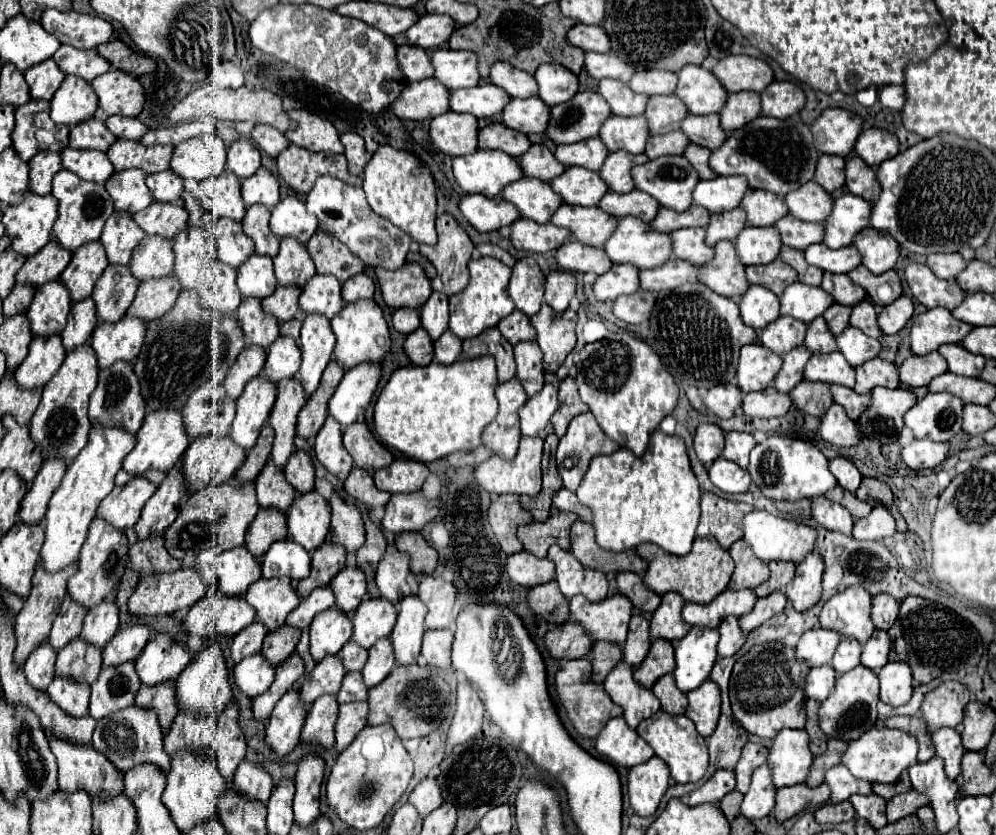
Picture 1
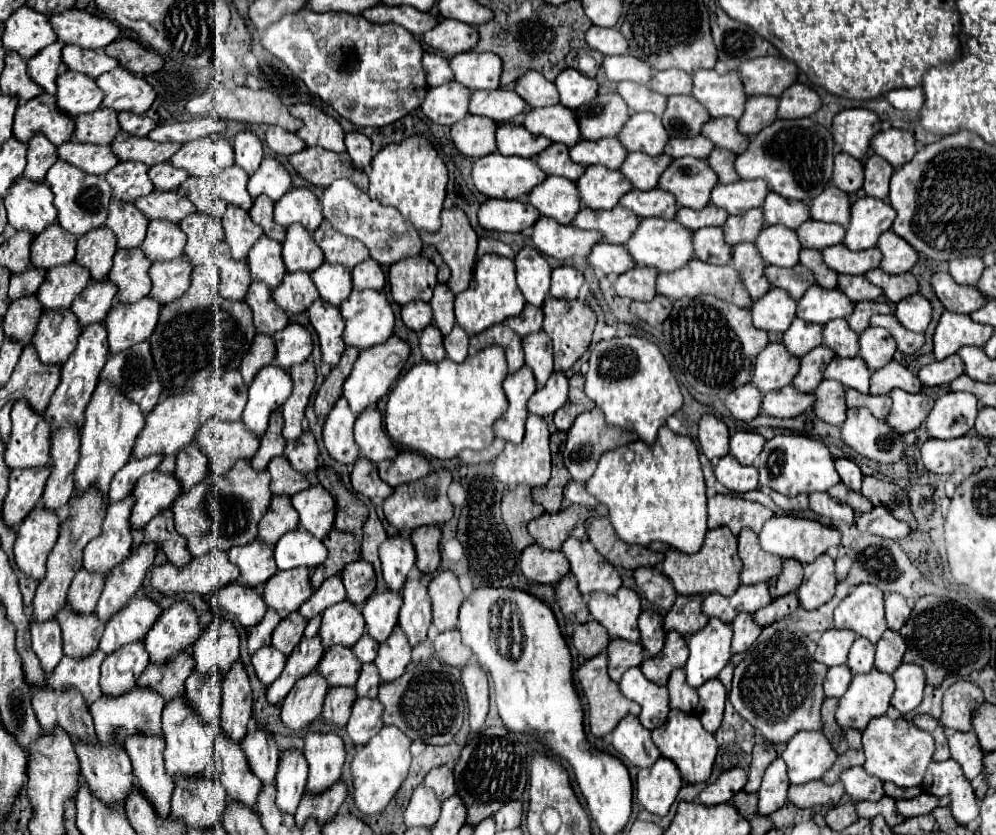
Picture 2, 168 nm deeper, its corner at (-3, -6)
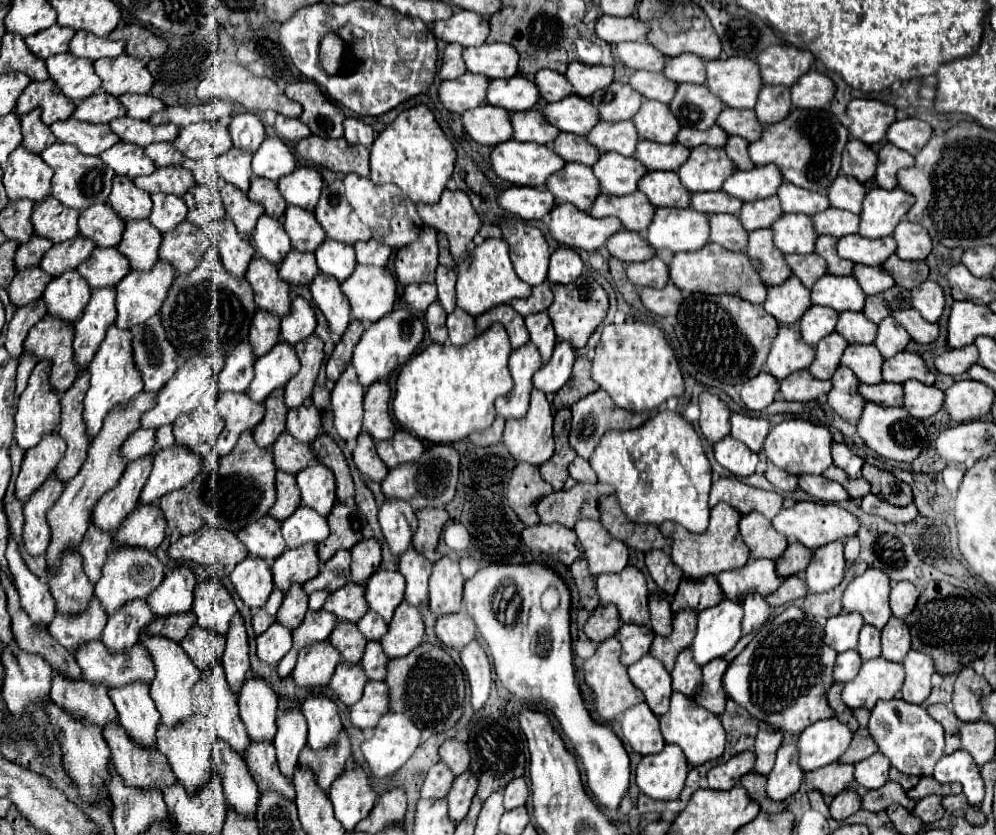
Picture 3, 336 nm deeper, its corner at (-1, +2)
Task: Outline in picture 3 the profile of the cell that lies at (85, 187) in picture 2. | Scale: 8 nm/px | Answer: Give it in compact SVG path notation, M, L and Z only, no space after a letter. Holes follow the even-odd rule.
M58 141L52 147L44 149L42 159L54 169L52 197L58 199L64 207L76 209L76 211L84 211L84 209L92 207L98 199L106 199L106 203L108 203L108 195L110 195L114 171L100 157L82 155L74 145Z

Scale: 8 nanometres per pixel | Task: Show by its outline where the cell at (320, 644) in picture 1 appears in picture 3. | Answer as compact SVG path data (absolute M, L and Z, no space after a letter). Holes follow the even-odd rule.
M348 581L344 587L328 595L324 609L336 615L340 623L358 623L358 619L364 617L368 611L368 603L364 599L364 585Z

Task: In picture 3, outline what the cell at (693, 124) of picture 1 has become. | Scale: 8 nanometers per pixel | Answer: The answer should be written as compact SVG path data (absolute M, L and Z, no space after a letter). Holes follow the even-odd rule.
M726 107L718 119L716 125L724 129L728 135L740 135L746 141L756 141L762 133L762 125L756 121L756 115L752 109L730 109Z

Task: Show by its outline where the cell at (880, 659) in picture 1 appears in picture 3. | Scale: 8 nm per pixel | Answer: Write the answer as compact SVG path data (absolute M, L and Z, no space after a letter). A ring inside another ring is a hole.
M890 617L882 629L882 657L888 661L902 661L910 651L910 631L902 619Z

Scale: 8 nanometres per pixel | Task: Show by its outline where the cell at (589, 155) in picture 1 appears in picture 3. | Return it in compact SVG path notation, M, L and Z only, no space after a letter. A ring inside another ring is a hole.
M620 121L620 123L598 123L588 135L586 141L594 145L600 153L616 151L624 157L630 157L636 149L638 133L632 121Z

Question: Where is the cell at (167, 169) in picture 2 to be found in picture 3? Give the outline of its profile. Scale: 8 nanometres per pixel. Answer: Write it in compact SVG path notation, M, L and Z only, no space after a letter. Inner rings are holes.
M152 143L144 149L144 153L154 161L154 165L160 167L176 167L182 161L182 155L172 147L172 143Z

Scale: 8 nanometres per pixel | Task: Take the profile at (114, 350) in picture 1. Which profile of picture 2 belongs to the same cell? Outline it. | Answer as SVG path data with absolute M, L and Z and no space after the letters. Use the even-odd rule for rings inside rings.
M142 297L136 303L114 303L108 317L108 343L110 353L120 353L134 343L146 341L154 331L160 315L160 303L154 297Z

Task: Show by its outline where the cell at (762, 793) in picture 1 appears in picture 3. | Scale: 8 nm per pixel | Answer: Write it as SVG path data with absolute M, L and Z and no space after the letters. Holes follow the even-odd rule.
M786 743L776 753L774 769L768 773L768 785L766 795L774 801L784 801L790 795L794 795L802 783L802 769L796 761L796 747L792 743Z

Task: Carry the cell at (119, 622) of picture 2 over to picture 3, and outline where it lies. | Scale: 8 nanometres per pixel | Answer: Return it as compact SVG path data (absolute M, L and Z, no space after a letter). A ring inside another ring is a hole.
M138 547L116 549L116 553L108 553L108 559L102 571L102 579L94 585L94 593L104 613L112 615L116 613L116 609L120 609L120 605L126 605L128 601L146 599L162 583L162 579L164 579L164 567L158 561L158 557L154 557L154 553L146 549L138 549Z

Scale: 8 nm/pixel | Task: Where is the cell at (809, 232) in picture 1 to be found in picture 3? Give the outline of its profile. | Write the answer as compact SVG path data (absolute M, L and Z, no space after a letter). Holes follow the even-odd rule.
M828 207L824 213L816 213L812 217L812 223L814 223L814 231L818 235L832 235L832 237L840 239L844 235L850 235L850 233L858 231L860 217L852 215L848 211Z

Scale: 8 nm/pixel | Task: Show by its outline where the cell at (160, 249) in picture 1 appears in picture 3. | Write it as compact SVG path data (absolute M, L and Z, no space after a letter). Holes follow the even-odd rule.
M156 193L152 197L152 213L148 217L148 221L164 235L172 229L176 229L176 225L180 225L186 219L186 203L184 199L176 197L176 195L166 195L166 193Z

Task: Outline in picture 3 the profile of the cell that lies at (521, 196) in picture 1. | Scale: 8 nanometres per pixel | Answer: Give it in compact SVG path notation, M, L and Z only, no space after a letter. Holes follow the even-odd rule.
M566 163L564 169L548 177L546 189L554 195L556 203L572 203L580 211L588 211L600 193L592 167L578 163Z

